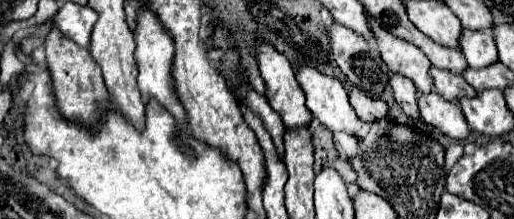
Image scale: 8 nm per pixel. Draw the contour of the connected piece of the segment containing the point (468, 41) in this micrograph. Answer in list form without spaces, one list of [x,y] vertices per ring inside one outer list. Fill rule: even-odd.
[[[462,29],[462,39],[458,39],[460,51],[470,67],[486,67],[498,61],[498,51],[490,31],[470,31]]]

